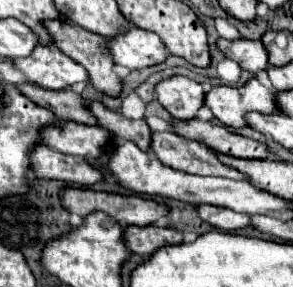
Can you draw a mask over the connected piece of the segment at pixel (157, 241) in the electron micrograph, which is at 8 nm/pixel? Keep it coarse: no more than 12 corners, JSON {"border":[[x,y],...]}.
{"border":[[126,226],[124,244],[140,256],[150,256],[166,244],[180,244],[172,228]]}

